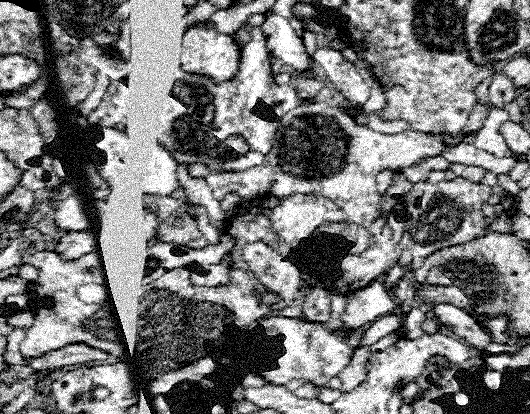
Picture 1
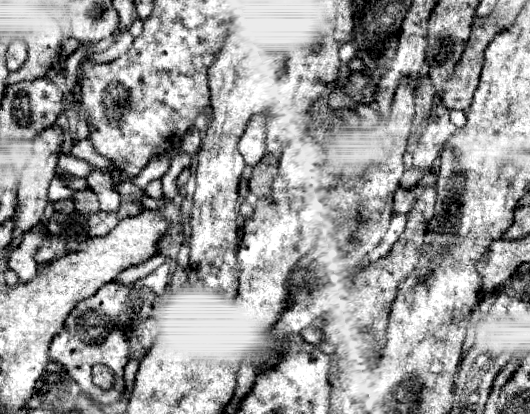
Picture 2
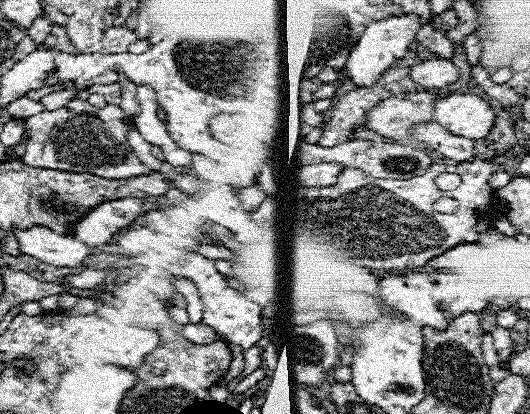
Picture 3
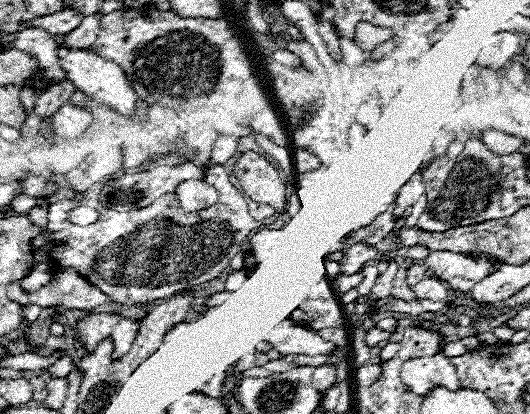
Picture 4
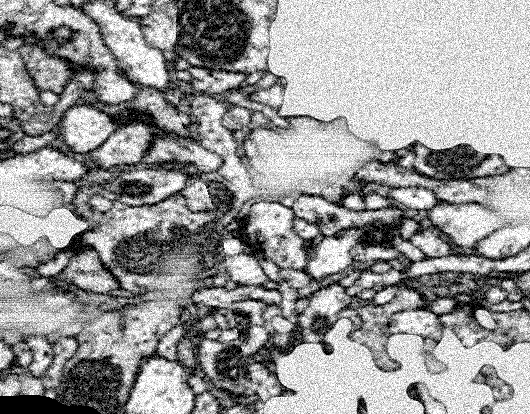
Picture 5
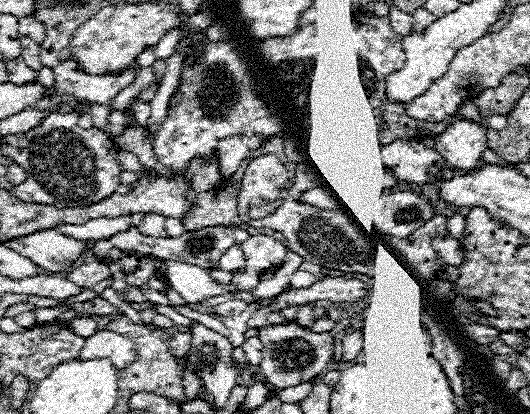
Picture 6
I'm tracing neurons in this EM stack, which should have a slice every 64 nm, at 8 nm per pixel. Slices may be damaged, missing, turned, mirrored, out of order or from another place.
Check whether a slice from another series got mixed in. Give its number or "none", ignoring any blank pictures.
2

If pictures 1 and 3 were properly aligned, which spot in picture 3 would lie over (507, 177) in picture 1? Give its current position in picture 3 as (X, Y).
(22, 107)

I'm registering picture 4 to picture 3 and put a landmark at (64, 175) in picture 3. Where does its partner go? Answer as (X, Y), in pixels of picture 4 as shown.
(477, 226)

